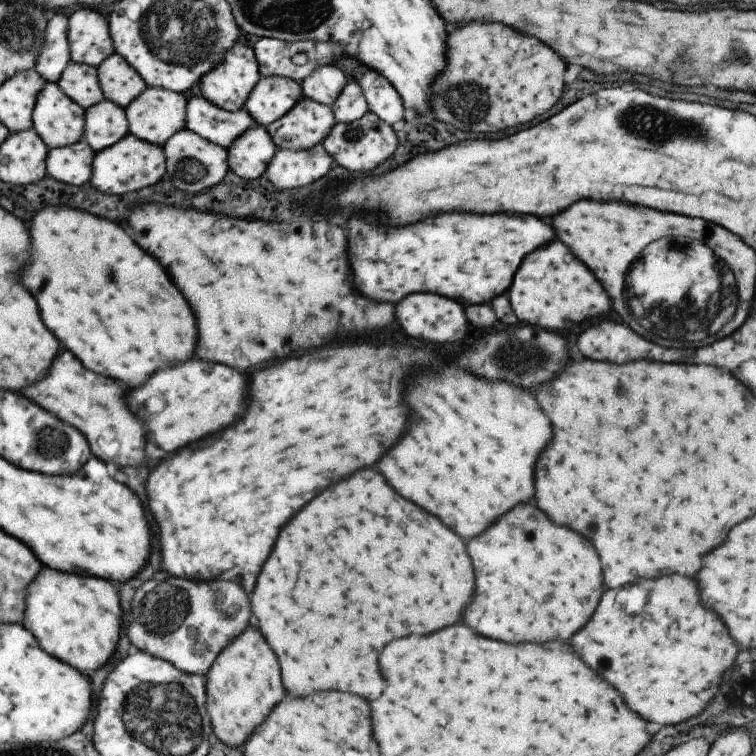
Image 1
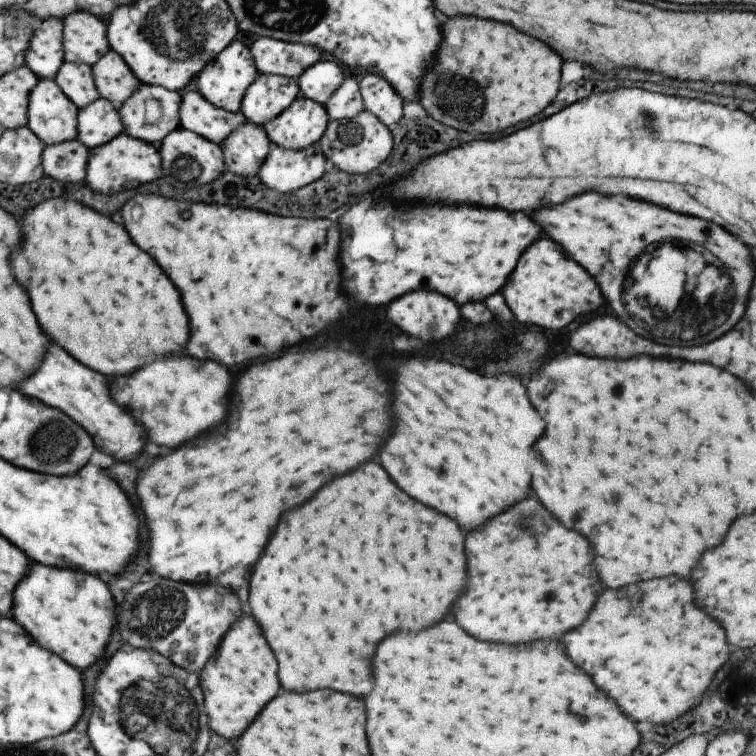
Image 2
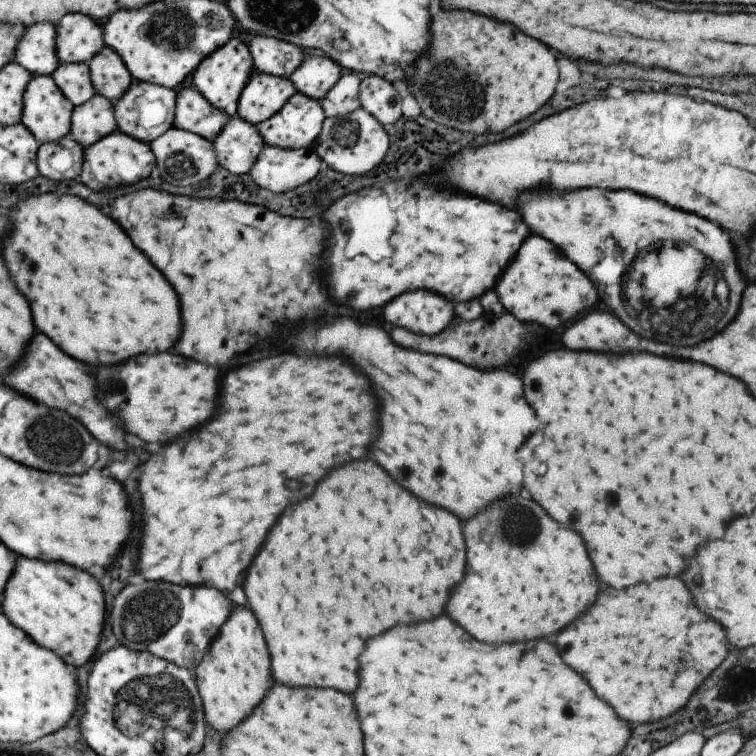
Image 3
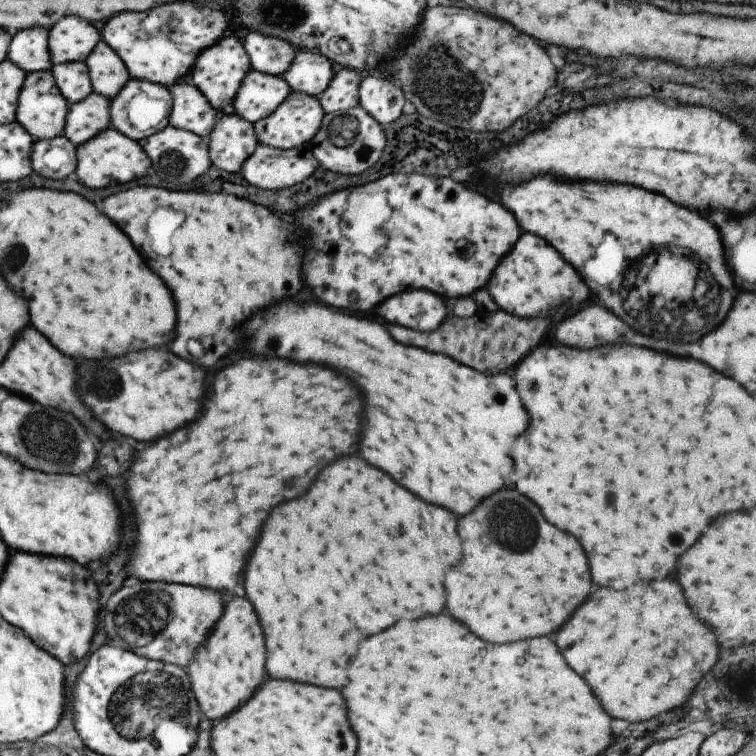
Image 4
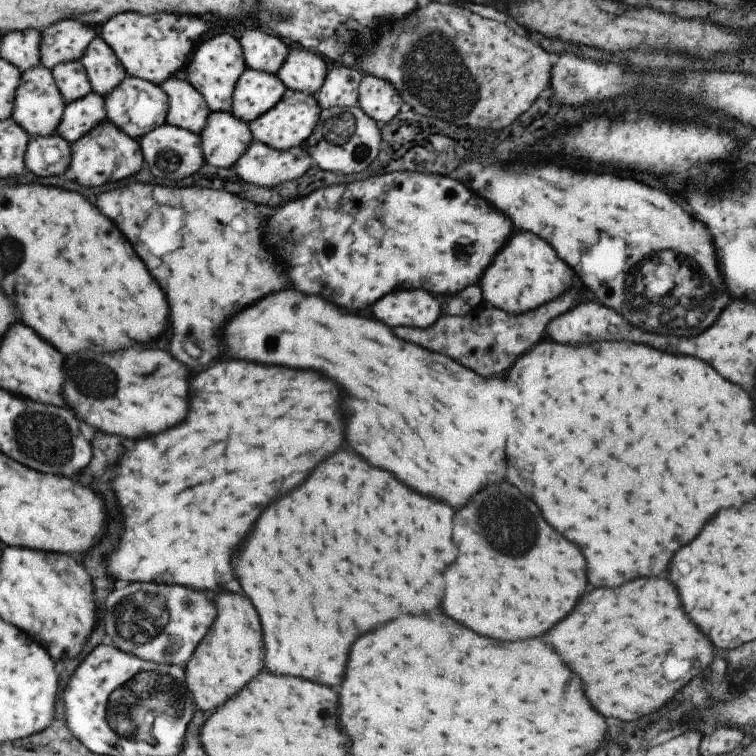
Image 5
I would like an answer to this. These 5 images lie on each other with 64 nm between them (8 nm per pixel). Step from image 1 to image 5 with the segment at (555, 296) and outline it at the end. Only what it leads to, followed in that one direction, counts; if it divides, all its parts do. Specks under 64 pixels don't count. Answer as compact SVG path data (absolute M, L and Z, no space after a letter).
M512 232L501 250L491 258L477 284L484 304L497 307L509 315L520 315L565 294L571 288L571 280L577 276L573 272L575 268L565 266L541 238L529 232Z

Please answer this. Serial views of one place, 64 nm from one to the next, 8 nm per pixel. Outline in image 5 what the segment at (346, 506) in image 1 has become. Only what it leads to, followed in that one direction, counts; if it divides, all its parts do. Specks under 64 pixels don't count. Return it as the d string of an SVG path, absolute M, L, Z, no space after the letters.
M337 450L335 454L327 456L321 464L317 464L313 468L313 472L307 476L307 480L303 484L299 484L289 494L269 502L269 506L255 520L255 524L249 532L251 536L245 538L235 548L235 554L231 558L231 570L235 574L241 590L251 600L251 604L257 612L259 624L261 624L263 652L265 652L263 666L271 674L291 674L291 676L301 676L301 678L307 678L307 680L313 680L313 682L319 682L325 686L337 686L339 678L343 674L343 662L345 662L347 648L359 634L373 630L373 628L397 618L399 614L435 612L439 608L439 602L443 596L441 572L447 566L447 562L455 560L455 556L457 556L457 548L451 542L451 516L453 516L453 512L445 502L415 494L405 484L401 484L393 474L389 474L389 478L387 478L385 470L371 468L369 464L363 466L363 458L359 458L353 452L345 452L345 450Z

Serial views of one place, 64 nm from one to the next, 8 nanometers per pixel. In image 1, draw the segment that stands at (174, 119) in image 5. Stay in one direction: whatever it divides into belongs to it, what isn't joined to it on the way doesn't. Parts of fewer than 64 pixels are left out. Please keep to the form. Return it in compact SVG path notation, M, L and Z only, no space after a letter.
M188 94L185 106L185 129L227 150L231 142L247 128L259 126L247 110L227 111L211 104L200 94Z

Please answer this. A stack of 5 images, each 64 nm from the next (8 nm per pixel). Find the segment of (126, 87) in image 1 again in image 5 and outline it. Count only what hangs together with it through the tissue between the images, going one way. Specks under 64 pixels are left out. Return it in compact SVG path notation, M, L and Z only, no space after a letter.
M98 33L87 44L83 56L78 61L86 72L91 91L101 96L109 94L127 75L115 53Z

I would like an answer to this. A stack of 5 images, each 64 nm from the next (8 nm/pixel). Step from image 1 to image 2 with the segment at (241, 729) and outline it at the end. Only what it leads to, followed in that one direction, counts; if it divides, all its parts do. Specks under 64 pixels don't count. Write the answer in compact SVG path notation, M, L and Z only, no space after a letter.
M249 614L240 616L225 632L216 653L206 662L199 676L209 729L225 740L236 741L247 722L253 720L279 688L275 676L275 658L267 648L257 622L253 622Z

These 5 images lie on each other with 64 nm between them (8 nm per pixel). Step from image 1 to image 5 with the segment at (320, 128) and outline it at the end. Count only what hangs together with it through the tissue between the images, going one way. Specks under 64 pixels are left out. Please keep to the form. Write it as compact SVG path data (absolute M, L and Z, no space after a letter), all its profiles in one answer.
M285 89L281 100L271 110L248 122L247 128L251 132L253 141L259 141L261 144L278 151L287 150L291 147L300 146L311 136L311 132L319 120L319 112L321 109L312 94Z

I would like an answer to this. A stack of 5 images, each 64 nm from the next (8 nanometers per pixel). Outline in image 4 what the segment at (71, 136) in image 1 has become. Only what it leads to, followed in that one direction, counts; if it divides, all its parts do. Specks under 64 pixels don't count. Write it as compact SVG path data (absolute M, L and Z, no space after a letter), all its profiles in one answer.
M50 71L26 73L21 85L15 108L15 121L17 121L32 136L34 141L47 140L61 135L65 126L68 102L58 92Z

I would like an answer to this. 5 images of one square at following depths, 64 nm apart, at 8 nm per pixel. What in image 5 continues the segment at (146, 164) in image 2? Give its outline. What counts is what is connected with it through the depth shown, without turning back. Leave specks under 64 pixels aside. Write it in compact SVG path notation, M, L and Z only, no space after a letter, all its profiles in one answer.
M108 120L93 126L85 136L69 145L69 166L61 174L67 180L75 180L81 186L97 186L109 180L123 180L137 173L144 167L143 156L139 150L138 139L129 138L124 132L115 128Z

